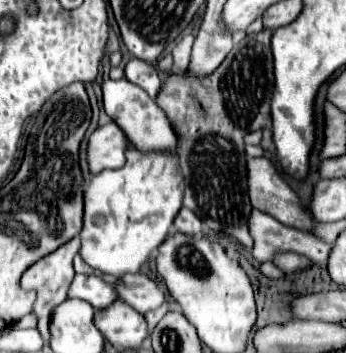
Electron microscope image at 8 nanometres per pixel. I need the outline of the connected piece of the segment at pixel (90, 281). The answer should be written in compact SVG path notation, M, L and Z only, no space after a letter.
M75 275L71 289L69 289L69 297L75 299L83 299L87 303L91 303L95 309L107 309L109 305L113 305L119 295L117 289L107 285L103 281L103 277L99 275Z

